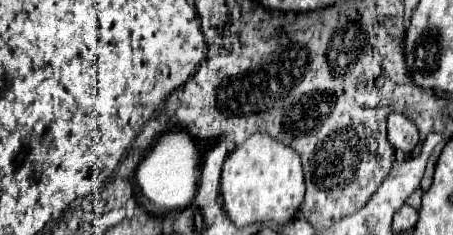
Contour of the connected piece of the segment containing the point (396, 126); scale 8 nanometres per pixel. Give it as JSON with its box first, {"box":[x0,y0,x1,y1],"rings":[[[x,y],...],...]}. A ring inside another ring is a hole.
{"box":[387,112,419,156],"rings":[[[393,112],[387,120],[387,140],[395,152],[403,152],[405,156],[409,156],[419,142],[419,130],[411,120]]]}

